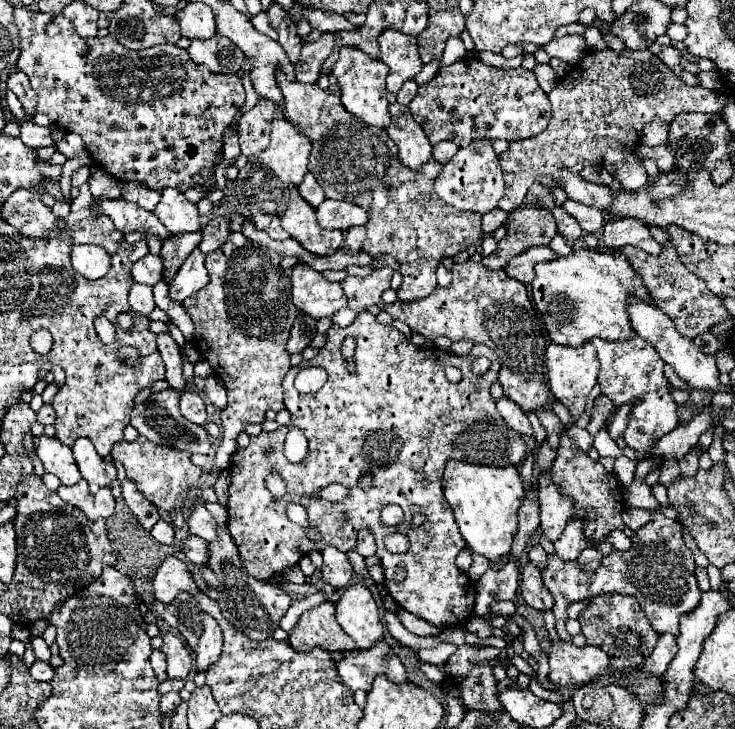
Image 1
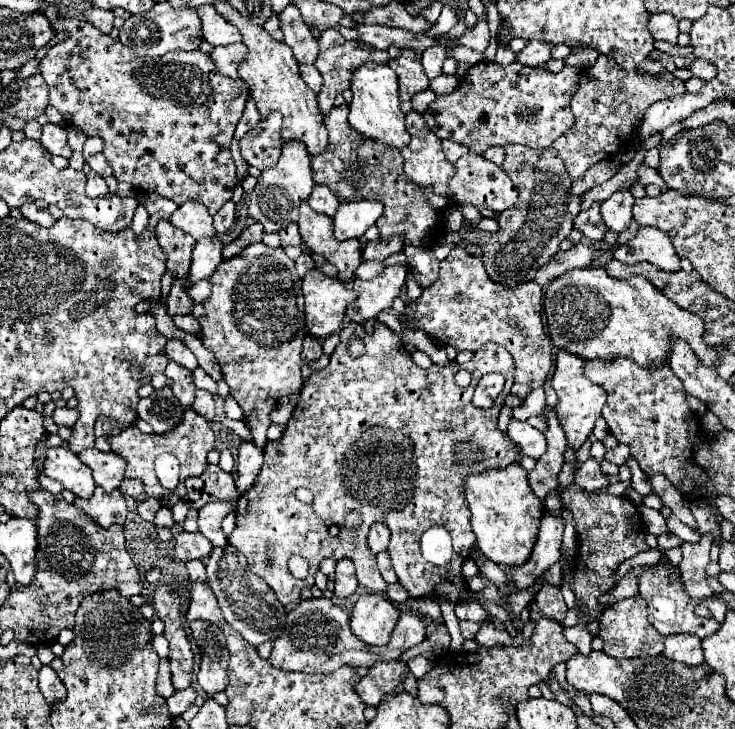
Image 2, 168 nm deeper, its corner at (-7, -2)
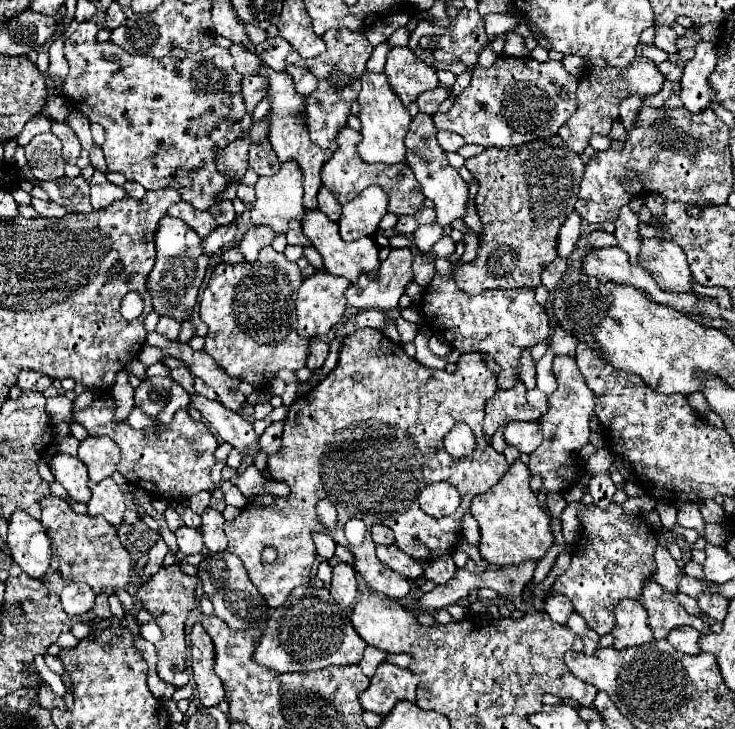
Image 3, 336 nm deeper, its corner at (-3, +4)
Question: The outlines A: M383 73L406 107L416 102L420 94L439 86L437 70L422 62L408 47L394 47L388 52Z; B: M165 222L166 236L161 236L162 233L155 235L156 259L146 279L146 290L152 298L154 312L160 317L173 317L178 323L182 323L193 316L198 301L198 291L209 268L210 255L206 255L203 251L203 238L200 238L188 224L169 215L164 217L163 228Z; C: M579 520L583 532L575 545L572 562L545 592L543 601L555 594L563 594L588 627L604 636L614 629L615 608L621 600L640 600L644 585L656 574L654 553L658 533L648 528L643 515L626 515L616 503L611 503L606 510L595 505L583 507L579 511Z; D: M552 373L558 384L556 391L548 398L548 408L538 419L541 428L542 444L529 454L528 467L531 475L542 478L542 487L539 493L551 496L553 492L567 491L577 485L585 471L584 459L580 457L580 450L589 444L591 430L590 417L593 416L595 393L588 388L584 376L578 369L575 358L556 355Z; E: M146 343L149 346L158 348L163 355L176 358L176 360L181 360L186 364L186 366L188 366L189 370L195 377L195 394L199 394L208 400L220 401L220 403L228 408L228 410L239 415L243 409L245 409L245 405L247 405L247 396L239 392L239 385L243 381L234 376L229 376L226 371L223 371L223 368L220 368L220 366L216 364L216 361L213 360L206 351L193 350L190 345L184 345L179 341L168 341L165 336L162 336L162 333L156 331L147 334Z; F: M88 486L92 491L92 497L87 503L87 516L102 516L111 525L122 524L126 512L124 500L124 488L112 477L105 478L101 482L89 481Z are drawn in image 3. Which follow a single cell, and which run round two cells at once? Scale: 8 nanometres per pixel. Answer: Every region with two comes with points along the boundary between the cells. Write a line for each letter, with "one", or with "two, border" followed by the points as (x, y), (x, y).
A: one
B: one
C: one
D: one
E: two, border (195, 377), (203, 379), (215, 391), (217, 400)
F: one

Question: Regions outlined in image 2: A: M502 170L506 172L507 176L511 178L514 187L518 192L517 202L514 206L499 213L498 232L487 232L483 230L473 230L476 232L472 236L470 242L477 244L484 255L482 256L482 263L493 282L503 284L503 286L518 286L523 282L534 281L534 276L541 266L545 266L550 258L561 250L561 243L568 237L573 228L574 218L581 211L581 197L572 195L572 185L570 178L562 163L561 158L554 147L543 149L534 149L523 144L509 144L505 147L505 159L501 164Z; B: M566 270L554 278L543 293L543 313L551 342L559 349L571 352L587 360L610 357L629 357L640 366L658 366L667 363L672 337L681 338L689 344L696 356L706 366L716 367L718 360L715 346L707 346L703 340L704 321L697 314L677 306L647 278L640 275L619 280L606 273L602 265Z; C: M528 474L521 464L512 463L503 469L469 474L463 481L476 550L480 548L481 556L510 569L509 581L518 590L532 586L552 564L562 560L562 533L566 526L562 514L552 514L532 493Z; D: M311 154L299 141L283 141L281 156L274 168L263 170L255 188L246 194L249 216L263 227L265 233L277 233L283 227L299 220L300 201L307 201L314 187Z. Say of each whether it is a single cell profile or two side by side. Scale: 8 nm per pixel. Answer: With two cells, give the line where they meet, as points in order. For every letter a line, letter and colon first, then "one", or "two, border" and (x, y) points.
A: one
B: one
C: two, border (544, 508), (530, 555), (519, 565), (509, 568)
D: one

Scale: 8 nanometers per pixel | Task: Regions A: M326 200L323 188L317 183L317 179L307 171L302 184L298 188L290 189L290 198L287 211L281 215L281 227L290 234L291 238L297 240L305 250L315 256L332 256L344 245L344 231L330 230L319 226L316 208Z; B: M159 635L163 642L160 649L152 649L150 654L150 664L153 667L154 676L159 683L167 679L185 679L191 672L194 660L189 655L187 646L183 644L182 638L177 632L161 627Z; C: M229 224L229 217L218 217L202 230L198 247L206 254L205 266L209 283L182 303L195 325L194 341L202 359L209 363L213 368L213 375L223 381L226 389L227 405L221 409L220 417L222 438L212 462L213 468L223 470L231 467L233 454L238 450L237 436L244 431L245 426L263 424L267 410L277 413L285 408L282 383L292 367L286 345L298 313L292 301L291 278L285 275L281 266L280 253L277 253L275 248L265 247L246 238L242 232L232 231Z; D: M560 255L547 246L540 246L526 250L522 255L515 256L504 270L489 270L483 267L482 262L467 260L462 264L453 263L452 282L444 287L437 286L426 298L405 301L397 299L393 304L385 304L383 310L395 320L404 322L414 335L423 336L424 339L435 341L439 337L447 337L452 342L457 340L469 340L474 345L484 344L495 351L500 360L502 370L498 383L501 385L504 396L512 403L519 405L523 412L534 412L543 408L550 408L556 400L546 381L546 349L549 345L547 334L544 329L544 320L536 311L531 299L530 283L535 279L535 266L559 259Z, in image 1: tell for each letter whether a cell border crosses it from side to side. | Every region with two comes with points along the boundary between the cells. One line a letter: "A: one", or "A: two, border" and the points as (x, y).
A: two, border (297, 188), (298, 193), (315, 209)
B: two, border (160, 648), (165, 657), (165, 672), (168, 678)
C: two, border (232, 231), (225, 243), (217, 250), (206, 254)
D: two, border (503, 270), (511, 277), (524, 282), (528, 286)

